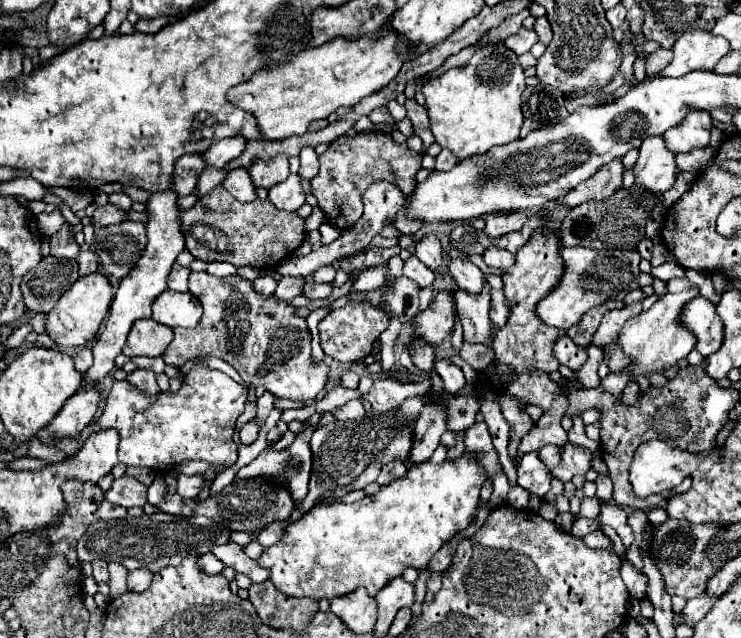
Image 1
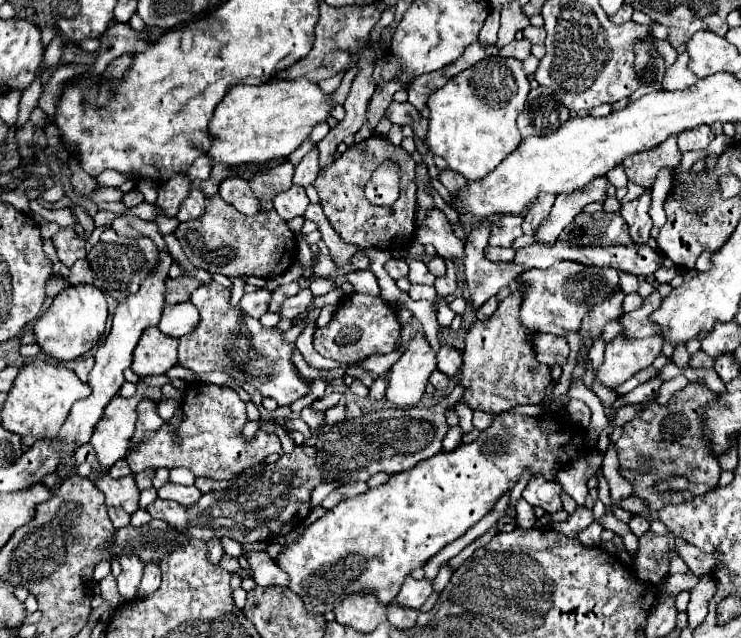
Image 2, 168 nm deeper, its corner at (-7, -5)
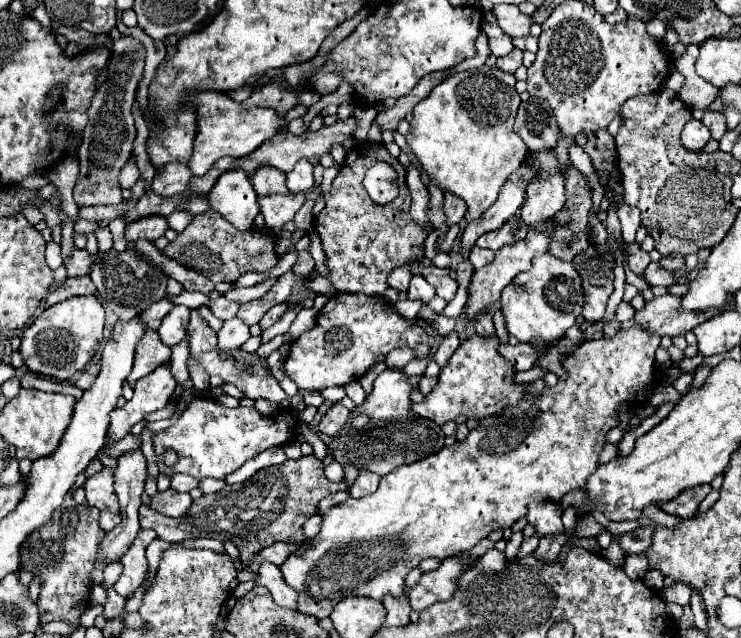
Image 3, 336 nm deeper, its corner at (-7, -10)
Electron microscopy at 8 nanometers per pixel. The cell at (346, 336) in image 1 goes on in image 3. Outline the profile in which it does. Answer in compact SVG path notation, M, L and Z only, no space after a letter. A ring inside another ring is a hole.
M351 292L335 294L319 312L315 328L291 344L285 370L299 390L321 392L329 386L345 386L359 380L373 364L381 362L387 352L405 344L415 350L417 358L425 358L429 354L429 334L425 328L419 324L407 324L389 300Z

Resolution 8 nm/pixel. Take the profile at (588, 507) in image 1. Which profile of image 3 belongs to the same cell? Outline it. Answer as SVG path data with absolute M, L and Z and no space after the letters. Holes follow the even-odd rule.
M637 554L637 556L627 556L625 558L625 564L623 564L623 570L629 578L633 580L643 580L645 572L649 570L647 566L647 556L645 554Z

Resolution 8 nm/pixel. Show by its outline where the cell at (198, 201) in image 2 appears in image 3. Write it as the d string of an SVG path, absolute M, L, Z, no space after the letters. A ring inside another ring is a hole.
M175 210L167 220L169 220L169 228L173 228L177 232L183 232L193 218L195 216L191 212L187 212L187 210Z

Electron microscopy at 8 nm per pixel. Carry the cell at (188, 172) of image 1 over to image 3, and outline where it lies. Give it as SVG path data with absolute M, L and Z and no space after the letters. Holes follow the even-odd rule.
M151 214L151 216L145 216L145 218L139 218L139 220L131 222L125 230L125 236L127 236L127 240L145 238L145 240L153 242L153 240L161 238L167 228L169 228L169 224L167 224L165 216Z

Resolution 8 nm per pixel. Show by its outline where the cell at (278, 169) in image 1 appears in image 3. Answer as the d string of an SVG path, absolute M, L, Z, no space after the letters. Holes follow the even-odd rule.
M259 168L251 176L251 184L253 184L257 196L285 194L285 192L289 192L287 186L285 186L285 172L275 170L275 168Z

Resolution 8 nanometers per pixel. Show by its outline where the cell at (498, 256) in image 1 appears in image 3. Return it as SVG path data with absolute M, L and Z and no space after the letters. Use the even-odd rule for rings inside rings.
M473 248L471 250L471 254L469 254L469 260L471 260L471 264L479 270L479 268L483 268L485 264L489 264L491 260L493 260L493 256L495 256L495 252L489 252L489 250L483 250L483 248Z

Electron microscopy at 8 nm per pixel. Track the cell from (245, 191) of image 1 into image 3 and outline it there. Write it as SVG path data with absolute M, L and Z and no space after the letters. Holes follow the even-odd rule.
M241 170L225 172L209 192L209 204L235 228L247 230L253 226L257 208L257 194L251 186L251 180Z

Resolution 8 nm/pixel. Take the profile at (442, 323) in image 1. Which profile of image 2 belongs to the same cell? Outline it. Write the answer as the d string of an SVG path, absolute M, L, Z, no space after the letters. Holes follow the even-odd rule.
M423 331L409 341L407 351L395 361L387 375L385 399L395 407L413 407L425 393L427 379L435 371L437 359Z

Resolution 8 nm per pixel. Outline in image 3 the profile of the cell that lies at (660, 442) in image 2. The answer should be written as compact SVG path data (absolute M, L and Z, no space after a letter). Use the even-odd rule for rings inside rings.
M699 484L697 488L687 488L687 492L681 492L679 496L675 496L673 500L669 500L665 504L659 504L659 508L677 518L691 518L697 514L701 500L709 492L711 492L711 484Z

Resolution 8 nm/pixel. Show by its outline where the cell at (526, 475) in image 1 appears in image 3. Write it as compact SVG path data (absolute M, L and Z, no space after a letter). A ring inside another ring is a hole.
M559 502L557 504L529 504L527 520L535 526L539 536L559 534L563 530L561 514L563 514L563 508Z

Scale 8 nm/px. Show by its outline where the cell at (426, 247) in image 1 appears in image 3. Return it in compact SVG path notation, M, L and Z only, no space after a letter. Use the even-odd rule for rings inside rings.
M429 274L427 280L435 286L437 296L445 298L447 302L453 300L453 296L455 296L455 292L457 292L457 282L455 282L451 276L433 276L433 274Z

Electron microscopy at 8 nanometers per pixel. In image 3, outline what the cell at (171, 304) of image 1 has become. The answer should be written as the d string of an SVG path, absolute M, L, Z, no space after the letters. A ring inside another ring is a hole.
M175 306L165 318L163 324L159 326L159 336L167 346L179 344L187 336L187 326L189 326L189 308L187 306Z

